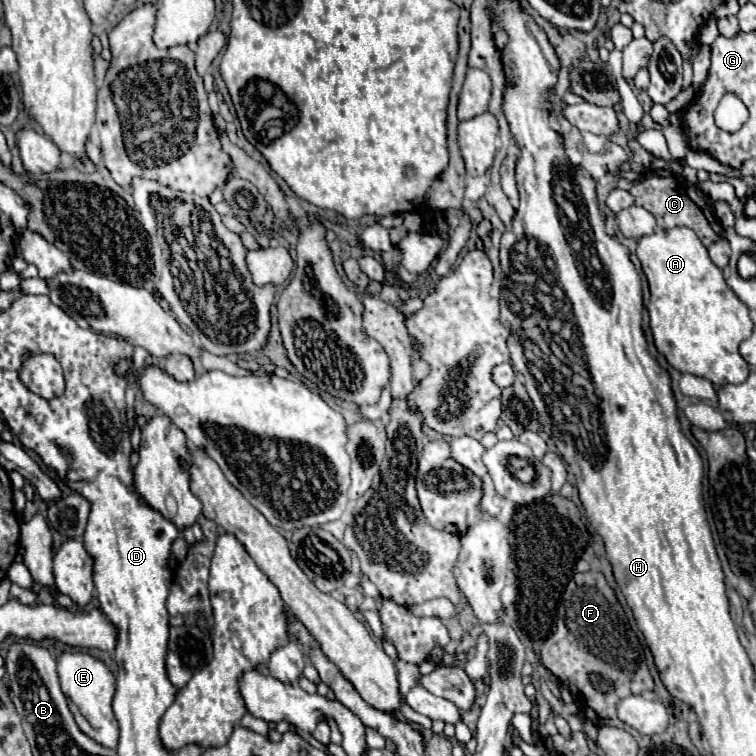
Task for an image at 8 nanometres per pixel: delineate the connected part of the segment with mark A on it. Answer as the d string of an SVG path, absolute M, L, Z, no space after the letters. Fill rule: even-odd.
M675 227L641 237L637 257L649 281L651 331L659 353L681 373L709 379L715 387L743 383L749 365L739 355L739 345L753 331L749 309L733 295L723 279L723 271L711 261L705 245L693 229Z

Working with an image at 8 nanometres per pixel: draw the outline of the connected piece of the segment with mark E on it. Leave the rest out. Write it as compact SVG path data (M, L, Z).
M63 651L57 657L57 673L59 673L63 693L77 705L77 709L91 723L91 727L95 727L101 733L101 735L95 735L95 741L103 747L115 749L117 739L119 739L119 725L111 711L111 701L113 701L113 693L115 693L115 677L113 677L111 669L103 661L99 661L87 653Z

